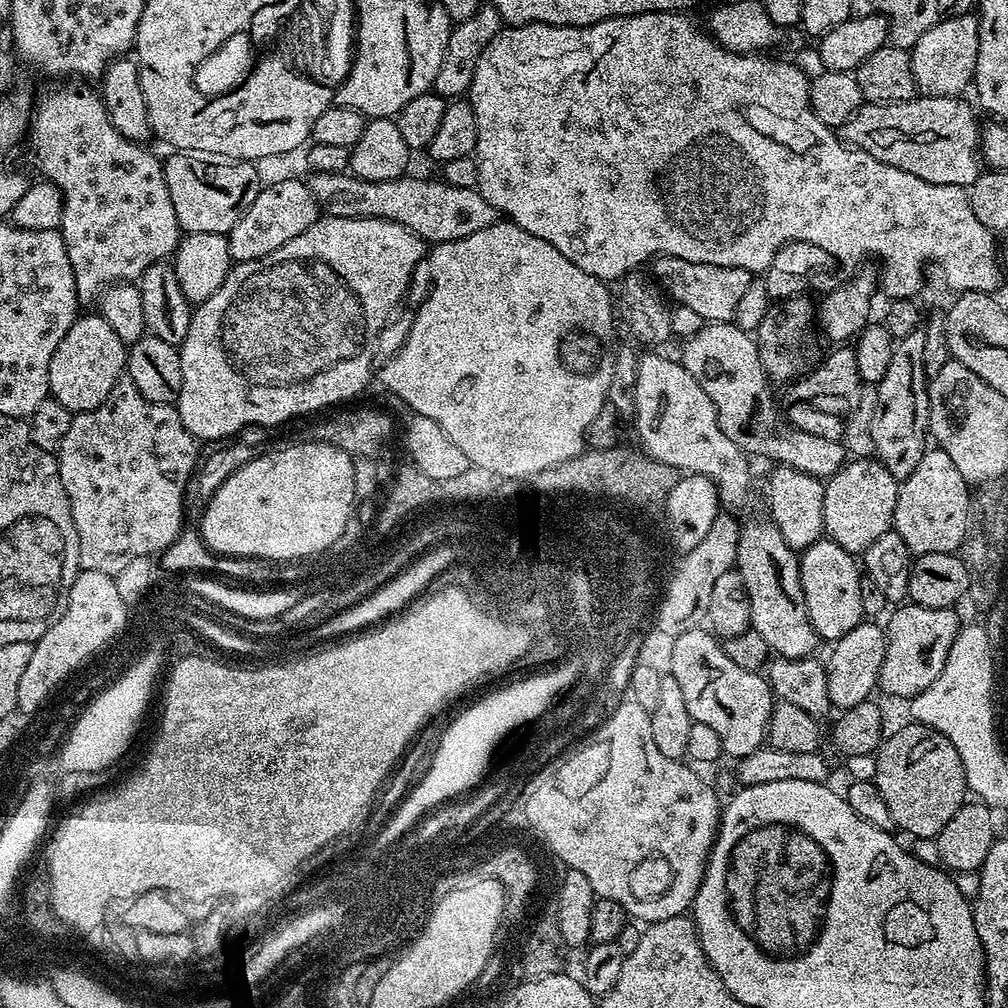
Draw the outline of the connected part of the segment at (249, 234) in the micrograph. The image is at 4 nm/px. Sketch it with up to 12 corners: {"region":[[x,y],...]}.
{"region":[[303,179],[265,183],[226,233],[233,261],[274,254],[321,212]]}

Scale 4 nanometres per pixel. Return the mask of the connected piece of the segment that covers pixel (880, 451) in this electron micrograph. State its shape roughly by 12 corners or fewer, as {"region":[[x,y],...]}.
{"region":[[926,338],[896,344],[875,385],[874,456],[897,482],[930,440]]}

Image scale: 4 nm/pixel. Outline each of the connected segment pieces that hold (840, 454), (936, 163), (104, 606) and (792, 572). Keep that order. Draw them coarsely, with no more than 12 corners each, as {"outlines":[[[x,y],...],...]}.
{"outlines":[[[708,322],[678,359],[749,457],[827,481],[850,453],[772,401],[760,345]],[[863,103],[838,130],[886,166],[967,186],[982,171],[971,103]],[[81,570],[18,682],[28,714],[120,629],[115,576]],[[771,519],[743,521],[735,567],[752,628],[785,660],[818,637],[800,556]]]}

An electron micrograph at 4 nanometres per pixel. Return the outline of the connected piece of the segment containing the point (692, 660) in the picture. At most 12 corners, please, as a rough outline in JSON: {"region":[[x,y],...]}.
{"region":[[703,627],[671,641],[670,675],[724,756],[765,743],[774,697]]}

